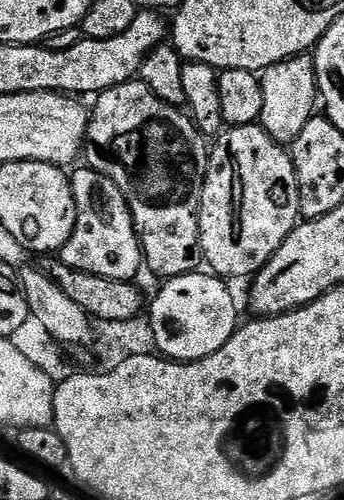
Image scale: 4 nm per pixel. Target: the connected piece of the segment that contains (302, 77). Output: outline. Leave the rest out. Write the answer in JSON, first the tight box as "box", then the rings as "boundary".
{"box":[259,54,319,145],"boundary":[[[302,54],[279,62],[260,73],[259,79],[263,90],[260,125],[276,144],[292,145],[293,140],[299,138],[303,126],[307,126],[307,122],[315,115],[316,108],[313,107],[318,107],[319,104],[317,71],[313,65],[312,55]]]}

